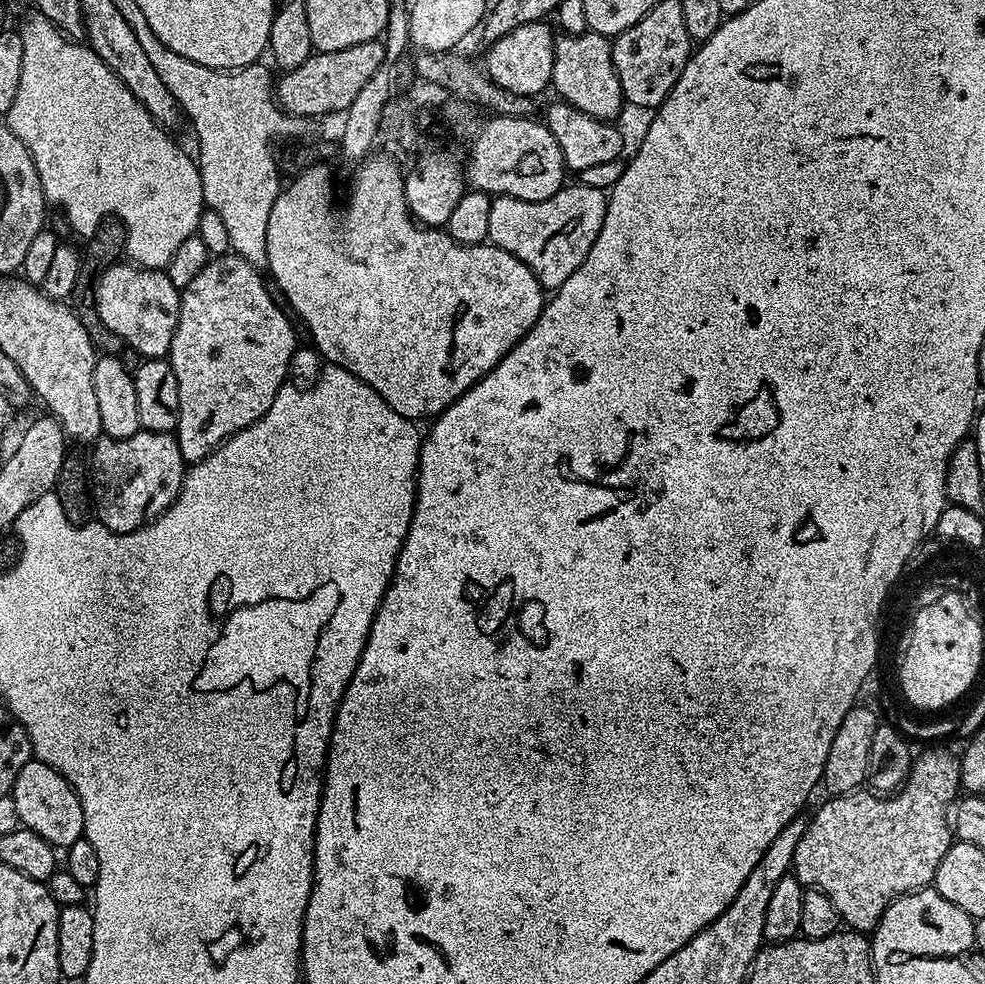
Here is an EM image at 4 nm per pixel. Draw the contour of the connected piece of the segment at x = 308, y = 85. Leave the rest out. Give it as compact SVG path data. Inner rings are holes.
M379 39L358 42L358 46L346 46L346 50L316 52L302 66L283 73L275 81L274 95L281 108L290 116L328 116L331 112L344 114L362 86L369 82L374 72L386 64L384 48Z

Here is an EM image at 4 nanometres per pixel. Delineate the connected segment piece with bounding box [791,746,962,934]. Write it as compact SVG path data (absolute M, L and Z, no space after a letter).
M940 746L933 748L936 748L933 752L924 752L921 756L919 753L913 759L910 774L891 794L879 796L871 790L857 790L825 799L825 804L810 816L802 842L798 842L794 850L791 875L805 889L813 888L826 894L851 931L871 933L884 911L899 896L929 887L936 879L938 862L946 858L946 850L954 843L950 809L962 792L960 762L955 755L943 752Z

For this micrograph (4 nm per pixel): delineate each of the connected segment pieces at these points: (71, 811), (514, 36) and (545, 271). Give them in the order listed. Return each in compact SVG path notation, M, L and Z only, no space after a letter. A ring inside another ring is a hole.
M35 758L28 760L26 766L18 770L18 778L10 795L18 810L21 825L46 838L46 842L50 842L53 848L66 850L82 839L84 819L80 796L70 786L70 782L66 782L66 778L46 762Z
M535 20L526 26L518 26L518 30L510 30L506 38L498 38L487 45L488 57L485 58L483 67L486 75L494 83L514 94L535 98L540 91L546 89L552 82L554 70L554 46L557 37L552 36L553 25L548 22Z
M579 182L571 184L538 202L497 195L490 206L488 240L521 260L545 290L560 288L562 282L582 266L602 230L606 214L605 189Z

